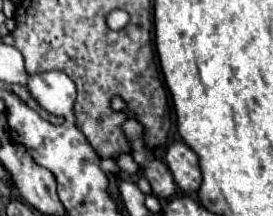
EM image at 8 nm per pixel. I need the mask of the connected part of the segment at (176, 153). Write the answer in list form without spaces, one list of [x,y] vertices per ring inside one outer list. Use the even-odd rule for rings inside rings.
[[[173,143],[165,153],[175,183],[183,191],[197,191],[201,185],[201,169],[197,155],[185,143]]]

